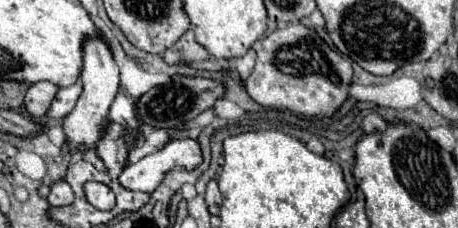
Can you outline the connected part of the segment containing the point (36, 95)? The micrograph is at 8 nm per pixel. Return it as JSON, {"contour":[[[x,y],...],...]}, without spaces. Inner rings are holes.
{"contour":[[[36,82],[26,92],[26,110],[32,116],[44,116],[60,88],[52,82]]]}

